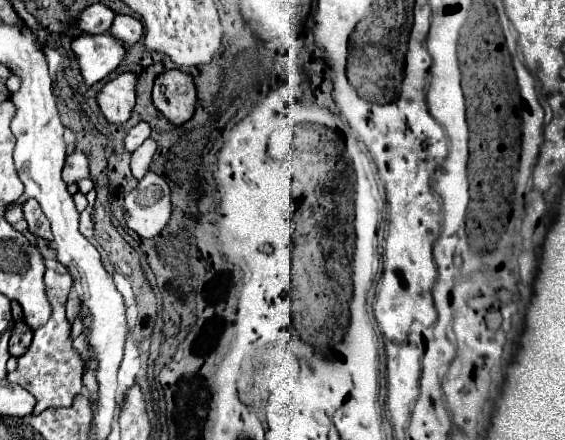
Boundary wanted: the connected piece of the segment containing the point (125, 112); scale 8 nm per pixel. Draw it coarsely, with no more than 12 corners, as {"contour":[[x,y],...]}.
{"contour":[[123,73],[99,91],[107,123],[125,123],[135,107],[135,75]]}

